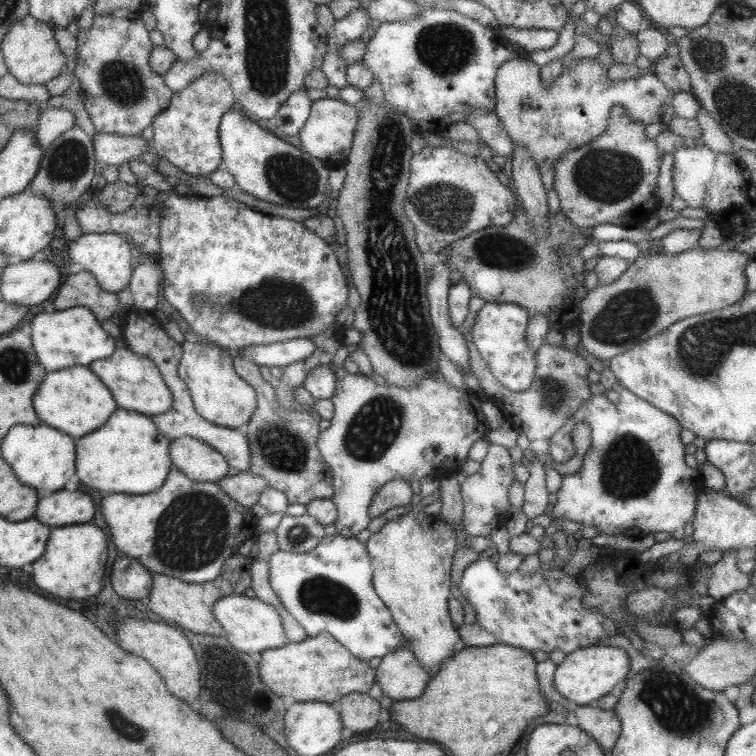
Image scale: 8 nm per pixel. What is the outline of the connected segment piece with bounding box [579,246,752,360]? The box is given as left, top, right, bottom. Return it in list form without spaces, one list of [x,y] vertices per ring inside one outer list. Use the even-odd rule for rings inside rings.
[[[697,246],[672,256],[641,253],[611,284],[598,284],[579,302],[579,347],[610,360],[688,316],[721,310],[746,292],[745,264],[752,256]]]

